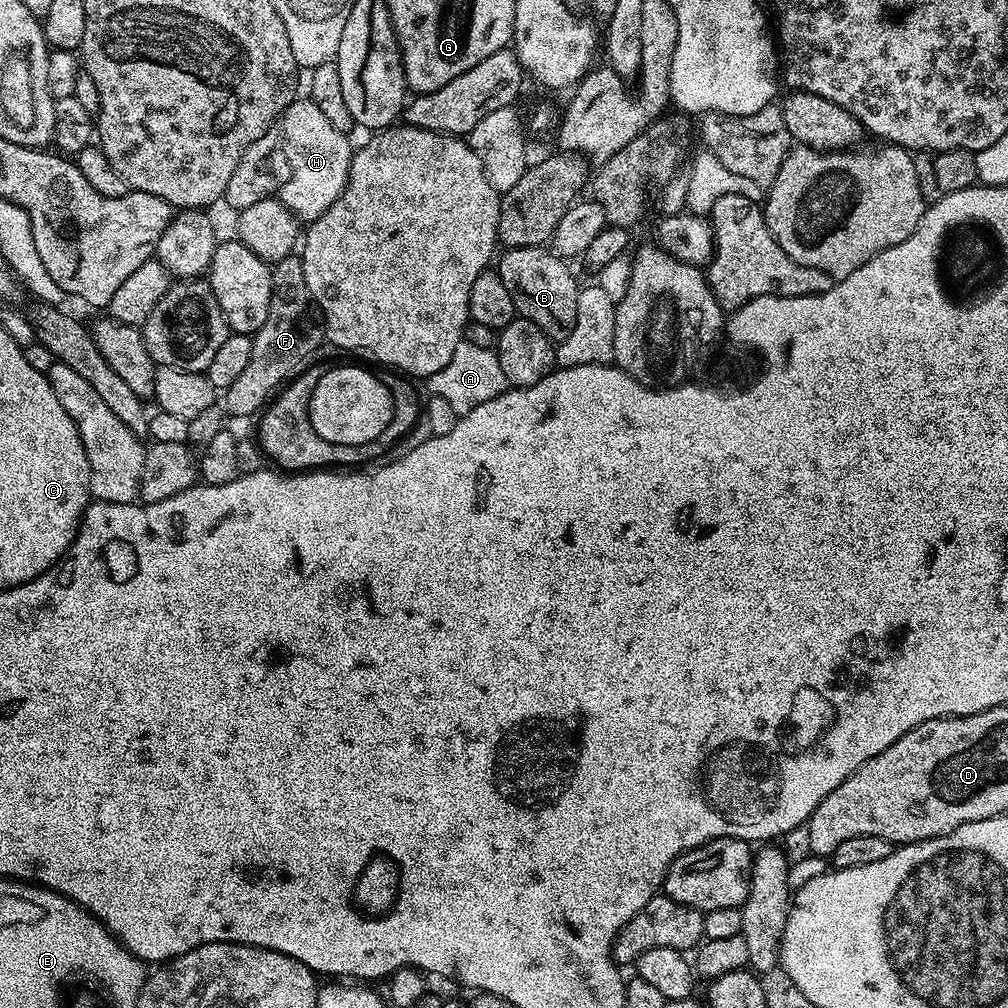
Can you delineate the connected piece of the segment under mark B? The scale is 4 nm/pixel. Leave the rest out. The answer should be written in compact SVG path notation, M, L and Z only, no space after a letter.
M544 246L535 248L510 248L503 253L498 271L506 290L514 298L517 313L523 319L534 322L548 339L559 342L574 330L574 318L578 314L578 294L581 285L576 284L565 261Z

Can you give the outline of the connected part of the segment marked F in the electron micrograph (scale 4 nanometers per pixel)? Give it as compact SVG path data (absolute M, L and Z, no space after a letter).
M299 255L282 258L277 264L271 265L271 270L270 314L266 314L266 322L262 322L262 326L252 336L250 362L246 370L242 370L242 375L222 396L222 404L229 417L255 417L277 395L281 386L295 380L313 363L322 343L322 328L317 317L316 320L312 317L314 301L310 286L306 286L306 274L302 270Z

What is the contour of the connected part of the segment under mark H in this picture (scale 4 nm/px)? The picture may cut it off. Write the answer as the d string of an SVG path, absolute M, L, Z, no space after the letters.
M297 98L292 105L284 111L282 119L278 124L278 132L282 137L282 152L288 159L288 168L292 171L292 176L284 180L284 185L279 185L278 198L290 210L297 221L311 222L317 220L334 202L343 194L344 187L348 184L348 171L352 165L352 153L354 144L348 141L349 137L342 130L334 130L334 126L326 119L326 114L318 110L318 106L311 98Z

